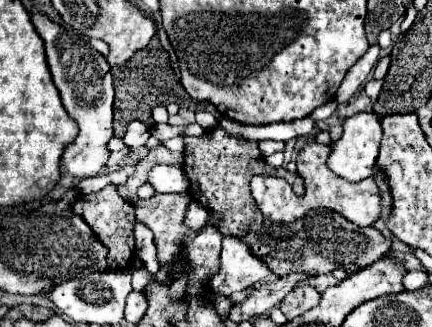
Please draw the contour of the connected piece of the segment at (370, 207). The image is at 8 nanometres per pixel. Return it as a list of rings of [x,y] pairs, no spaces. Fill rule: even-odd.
[[[308,142],[296,158],[296,166],[298,166],[298,174],[304,178],[304,186],[306,186],[306,194],[304,200],[312,206],[312,208],[328,208],[334,210],[338,214],[342,214],[346,220],[354,222],[356,226],[372,226],[372,222],[376,222],[380,218],[380,196],[378,196],[378,188],[374,178],[366,178],[362,182],[346,182],[342,178],[338,178],[328,166],[326,166],[326,158],[328,158],[330,150],[324,144],[318,142]]]

